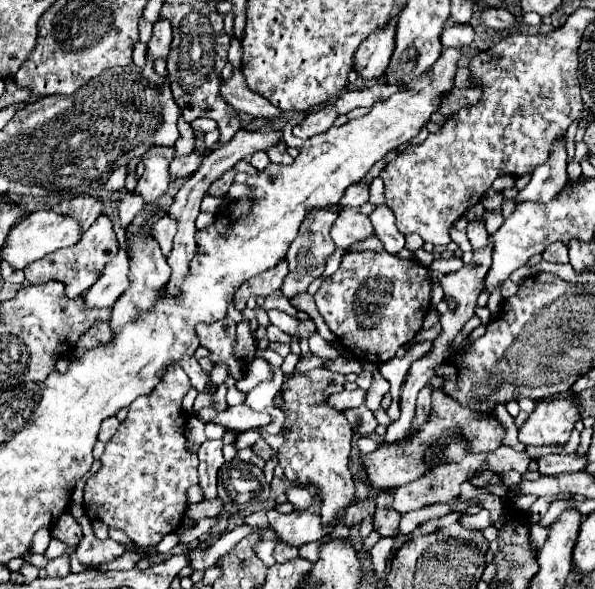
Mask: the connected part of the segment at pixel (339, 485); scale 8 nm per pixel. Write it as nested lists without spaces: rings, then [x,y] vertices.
[[[322,369],[298,373],[292,371],[288,381],[282,385],[284,405],[280,407],[286,415],[286,441],[278,451],[278,465],[284,469],[284,477],[302,485],[316,485],[322,497],[322,521],[342,523],[344,509],[354,495],[354,481],[350,473],[350,441],[352,429],[346,417],[328,405],[328,397],[344,391],[344,375],[328,373]]]

